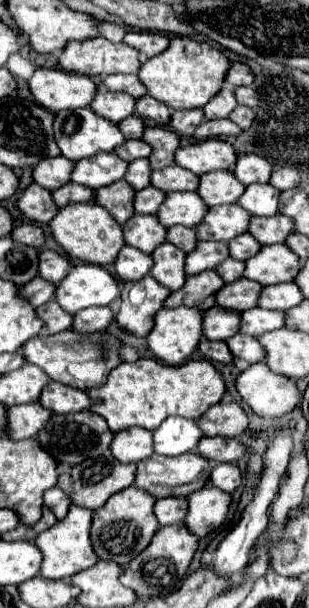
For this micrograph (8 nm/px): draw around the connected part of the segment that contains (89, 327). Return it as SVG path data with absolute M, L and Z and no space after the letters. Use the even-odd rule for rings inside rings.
M87 307L75 315L73 329L79 329L81 333L105 331L113 319L115 319L113 307Z

